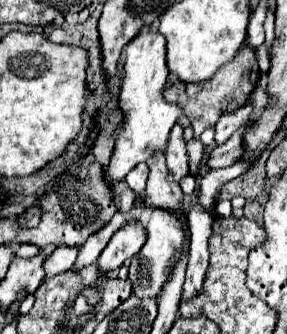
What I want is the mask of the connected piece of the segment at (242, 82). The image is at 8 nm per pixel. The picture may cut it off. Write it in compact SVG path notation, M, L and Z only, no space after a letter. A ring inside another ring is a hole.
M239 49L235 59L231 63L223 65L211 79L201 81L201 83L175 83L175 85L167 87L163 93L165 93L167 101L171 101L179 109L183 109L185 117L193 125L195 137L199 137L203 133L203 129L213 127L223 113L235 109L235 107L241 107L245 103L241 97L251 95L257 87L257 81L259 81L259 67L257 67L253 49Z

